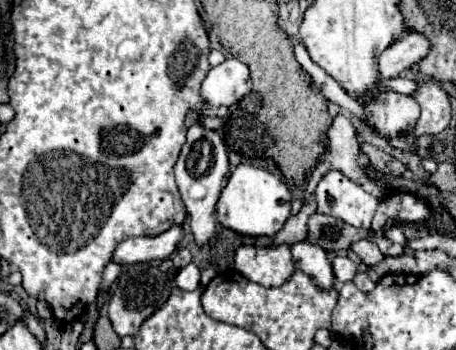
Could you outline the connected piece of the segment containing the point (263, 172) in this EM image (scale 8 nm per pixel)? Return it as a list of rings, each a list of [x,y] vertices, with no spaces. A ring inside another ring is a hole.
[[[237,165],[229,175],[225,187],[221,189],[217,201],[217,221],[231,231],[251,237],[273,237],[285,225],[289,213],[291,193],[287,185],[267,169],[259,169],[253,165]]]

